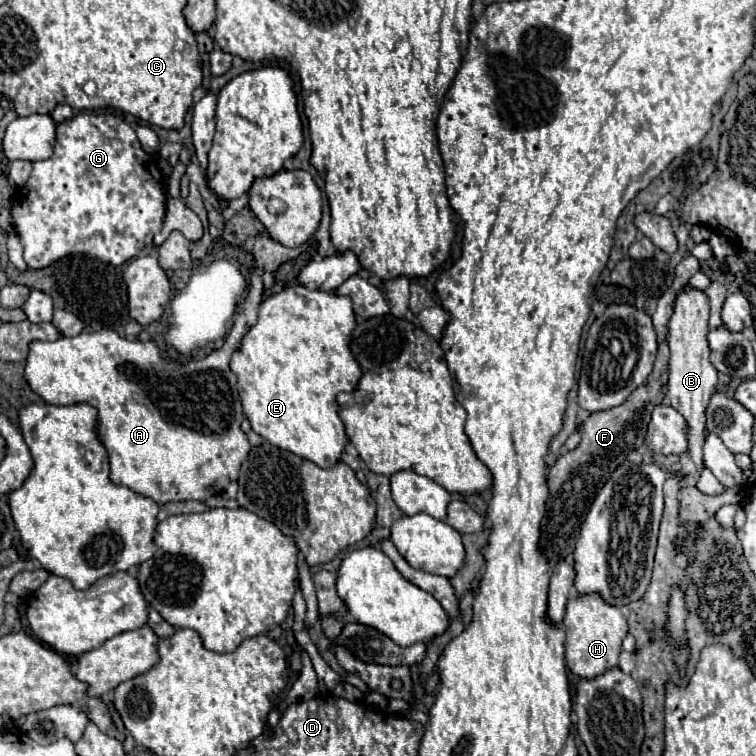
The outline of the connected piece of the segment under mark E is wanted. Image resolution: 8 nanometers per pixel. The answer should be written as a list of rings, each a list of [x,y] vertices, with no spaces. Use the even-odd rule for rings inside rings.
[[[296,284],[272,294],[260,304],[258,322],[248,330],[240,350],[236,350],[230,360],[230,368],[238,376],[244,414],[248,416],[252,430],[270,444],[306,458],[320,468],[332,468],[340,460],[348,442],[344,422],[338,416],[336,396],[340,392],[354,392],[358,380],[362,378],[362,368],[358,366],[354,354],[350,354],[354,326],[356,318],[350,298],[322,290],[308,290],[306,286]]]

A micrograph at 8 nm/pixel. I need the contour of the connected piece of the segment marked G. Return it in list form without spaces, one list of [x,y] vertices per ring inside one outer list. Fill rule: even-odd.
[[[78,114],[58,124],[52,158],[34,162],[28,182],[12,204],[12,216],[28,268],[46,268],[68,254],[92,254],[102,262],[118,266],[148,246],[152,236],[164,226],[166,194],[162,174],[156,162],[142,150],[134,128],[122,118],[110,114]]]

